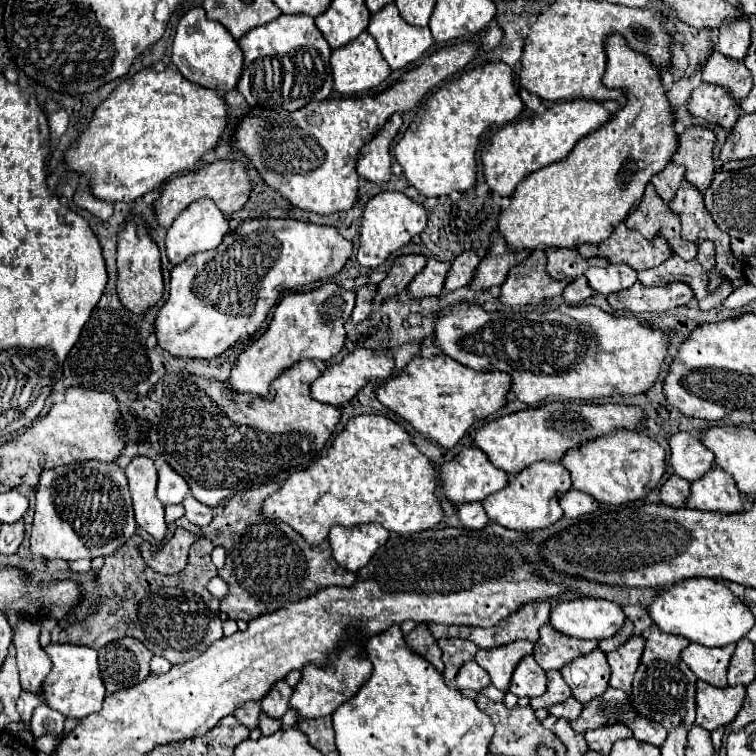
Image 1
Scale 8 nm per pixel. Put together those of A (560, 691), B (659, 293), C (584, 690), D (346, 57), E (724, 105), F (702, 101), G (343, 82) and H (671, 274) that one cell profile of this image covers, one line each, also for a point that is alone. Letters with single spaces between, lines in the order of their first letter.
A
B
C
D G
E F
H

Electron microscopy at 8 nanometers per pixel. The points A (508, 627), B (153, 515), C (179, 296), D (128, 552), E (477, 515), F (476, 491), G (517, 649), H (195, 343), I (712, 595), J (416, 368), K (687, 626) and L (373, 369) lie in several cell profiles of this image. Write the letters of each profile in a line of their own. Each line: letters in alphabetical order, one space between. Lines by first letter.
A
B
C H
D
E
F
G
I K
J
L

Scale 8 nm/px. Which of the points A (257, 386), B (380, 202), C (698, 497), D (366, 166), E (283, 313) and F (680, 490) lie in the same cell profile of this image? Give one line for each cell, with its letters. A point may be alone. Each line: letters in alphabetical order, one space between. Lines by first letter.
A E
B
C
D
F

